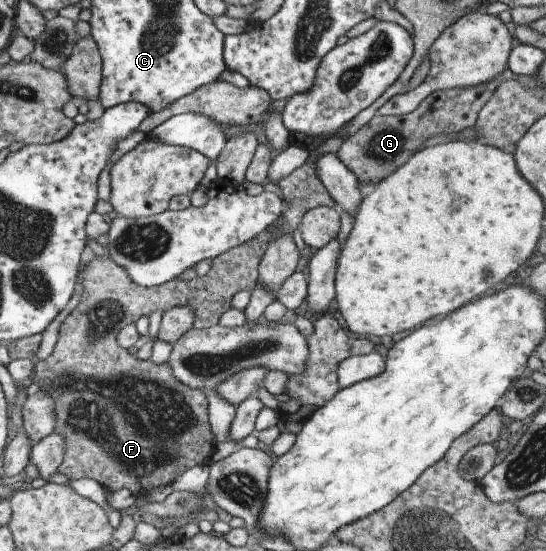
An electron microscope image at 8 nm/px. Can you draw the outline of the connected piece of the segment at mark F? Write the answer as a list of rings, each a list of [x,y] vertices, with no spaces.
[[[265,231],[258,233],[253,239],[242,243],[241,245],[232,247],[229,251],[219,254],[212,261],[211,268],[206,272],[203,277],[195,277],[189,282],[181,281],[169,281],[167,283],[158,286],[138,286],[129,279],[125,270],[117,265],[113,260],[110,260],[105,256],[91,255],[90,258],[85,258],[85,261],[81,261],[80,267],[81,273],[81,299],[72,311],[63,319],[57,330],[57,340],[53,345],[51,354],[43,361],[34,361],[33,375],[29,379],[29,383],[33,383],[38,386],[43,392],[47,392],[49,396],[53,397],[54,407],[54,430],[53,434],[57,434],[64,439],[64,456],[62,462],[57,468],[57,473],[61,473],[67,477],[67,479],[80,479],[81,477],[88,477],[97,481],[105,490],[111,492],[120,490],[121,488],[128,489],[134,496],[140,497],[143,493],[149,493],[153,487],[157,487],[161,484],[171,484],[177,476],[180,476],[187,468],[197,464],[207,464],[213,456],[213,449],[216,443],[213,441],[214,437],[209,429],[208,424],[208,401],[204,390],[199,388],[188,388],[183,385],[172,374],[171,368],[167,362],[157,365],[151,360],[138,360],[135,355],[128,351],[115,351],[115,341],[113,341],[113,333],[119,333],[122,327],[127,324],[133,324],[137,318],[147,317],[152,311],[159,310],[167,311],[167,309],[188,305],[193,309],[193,323],[192,327],[195,329],[203,329],[212,326],[213,323],[217,323],[218,317],[227,308],[229,308],[229,299],[231,299],[234,293],[245,289],[251,291],[255,285],[256,277],[258,276],[258,263],[267,247],[267,242],[274,236],[270,232]]]

